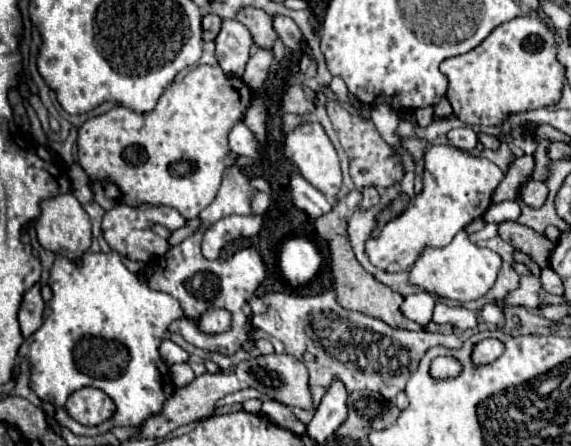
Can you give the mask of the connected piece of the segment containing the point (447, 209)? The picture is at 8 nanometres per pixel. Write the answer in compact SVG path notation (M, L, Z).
M430 146L424 154L422 192L410 198L406 210L390 220L378 236L370 236L364 250L382 272L406 272L424 246L446 246L472 220L484 216L492 204L492 192L504 172L490 160L470 156L454 146Z

